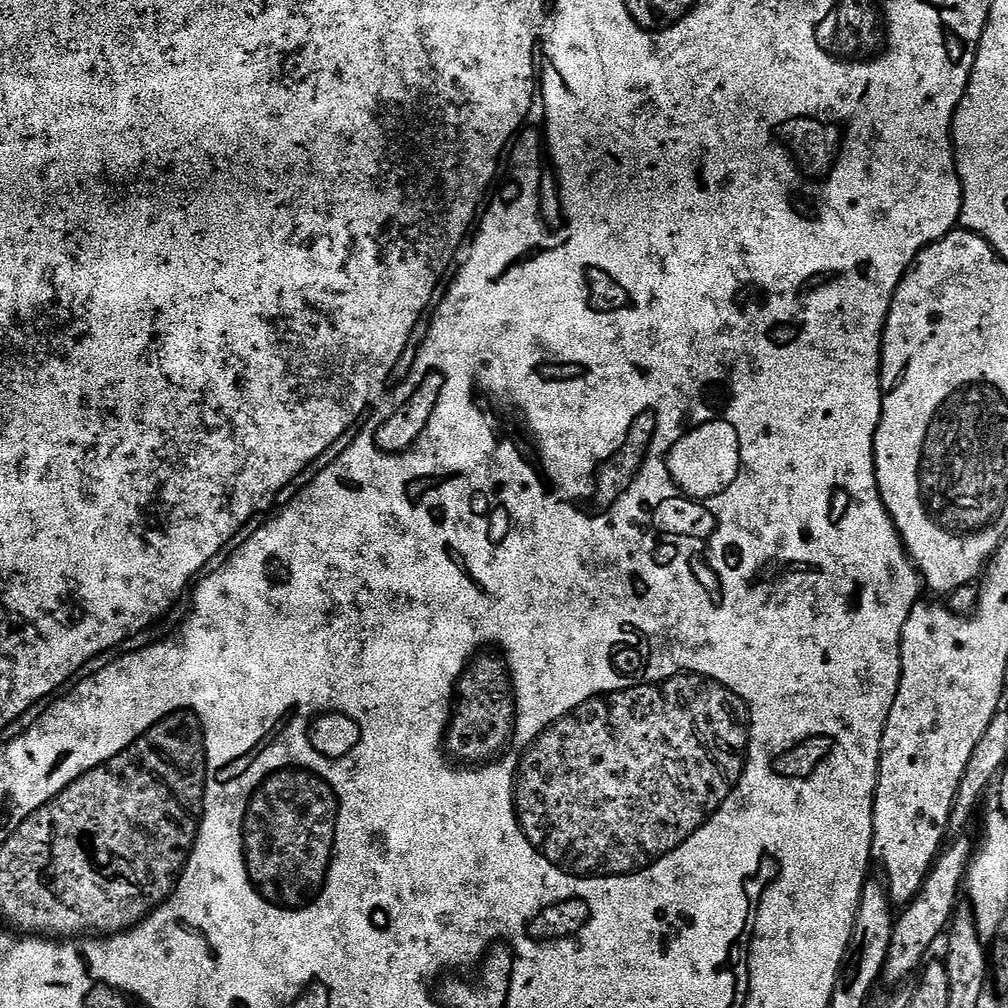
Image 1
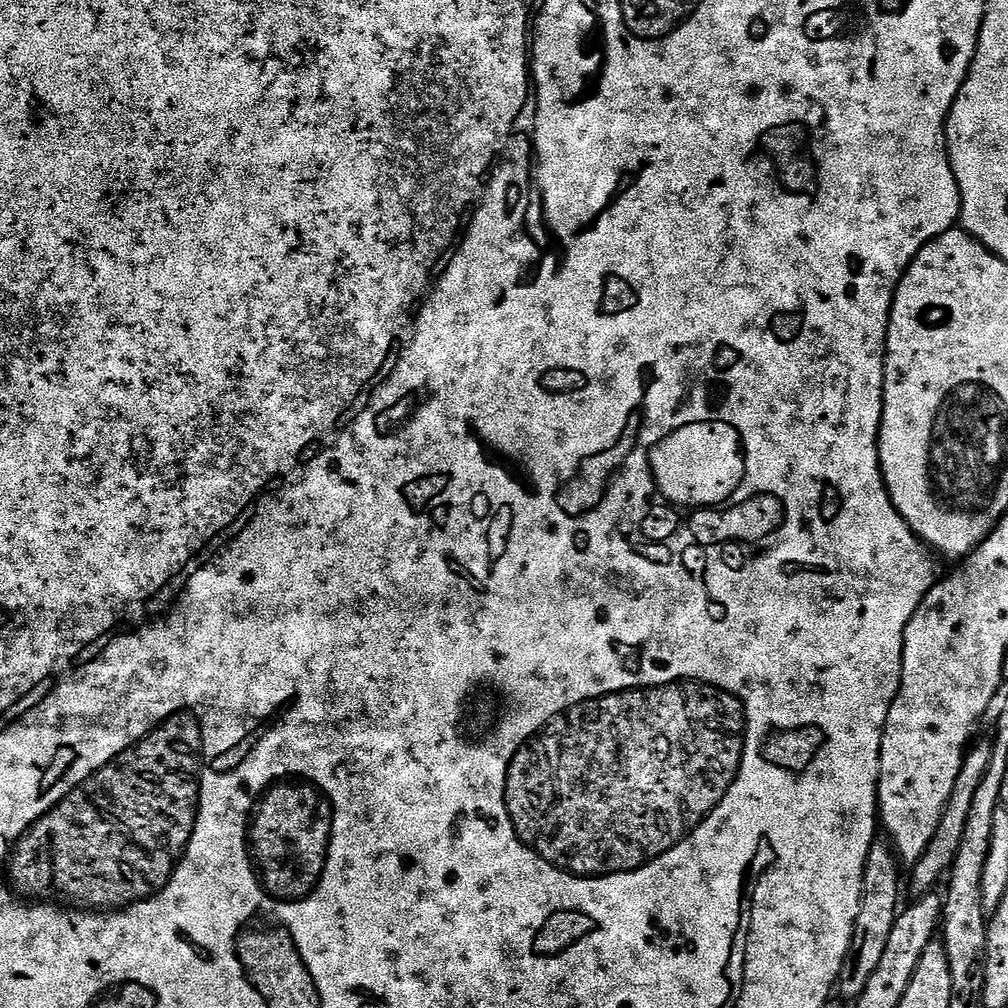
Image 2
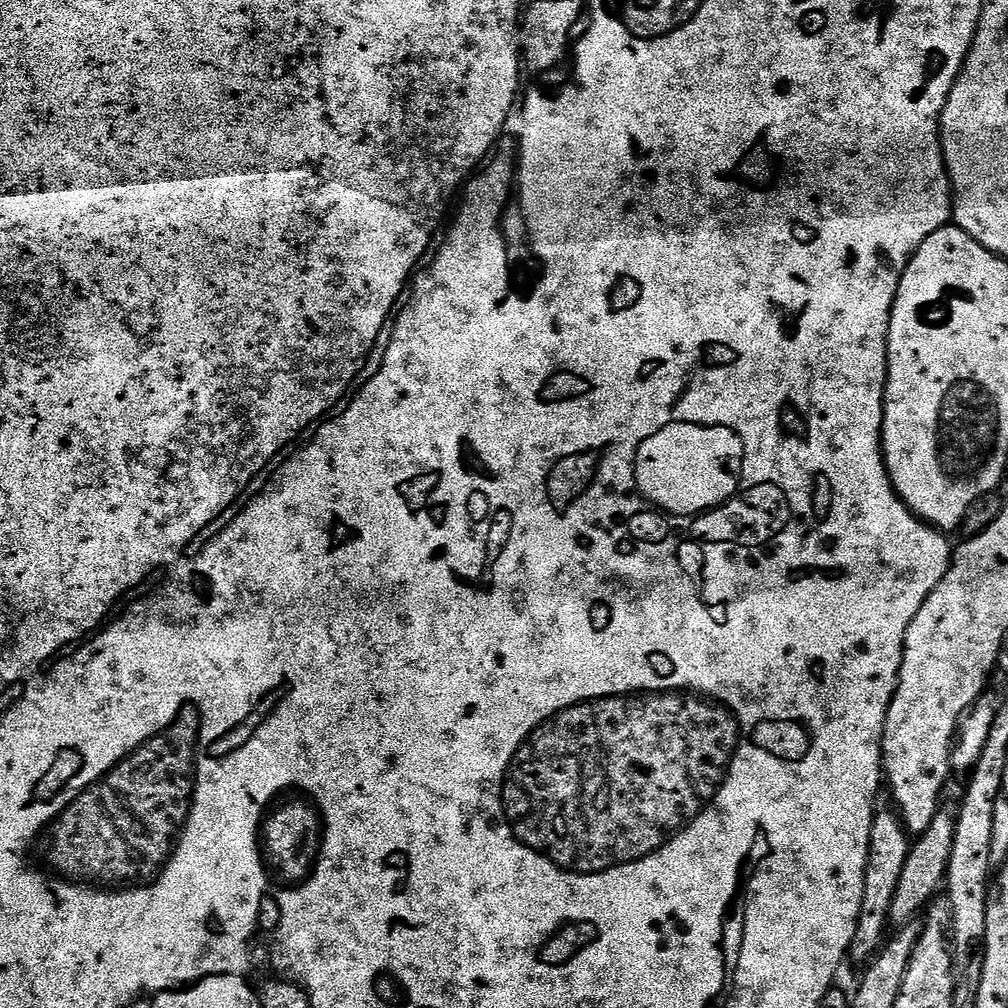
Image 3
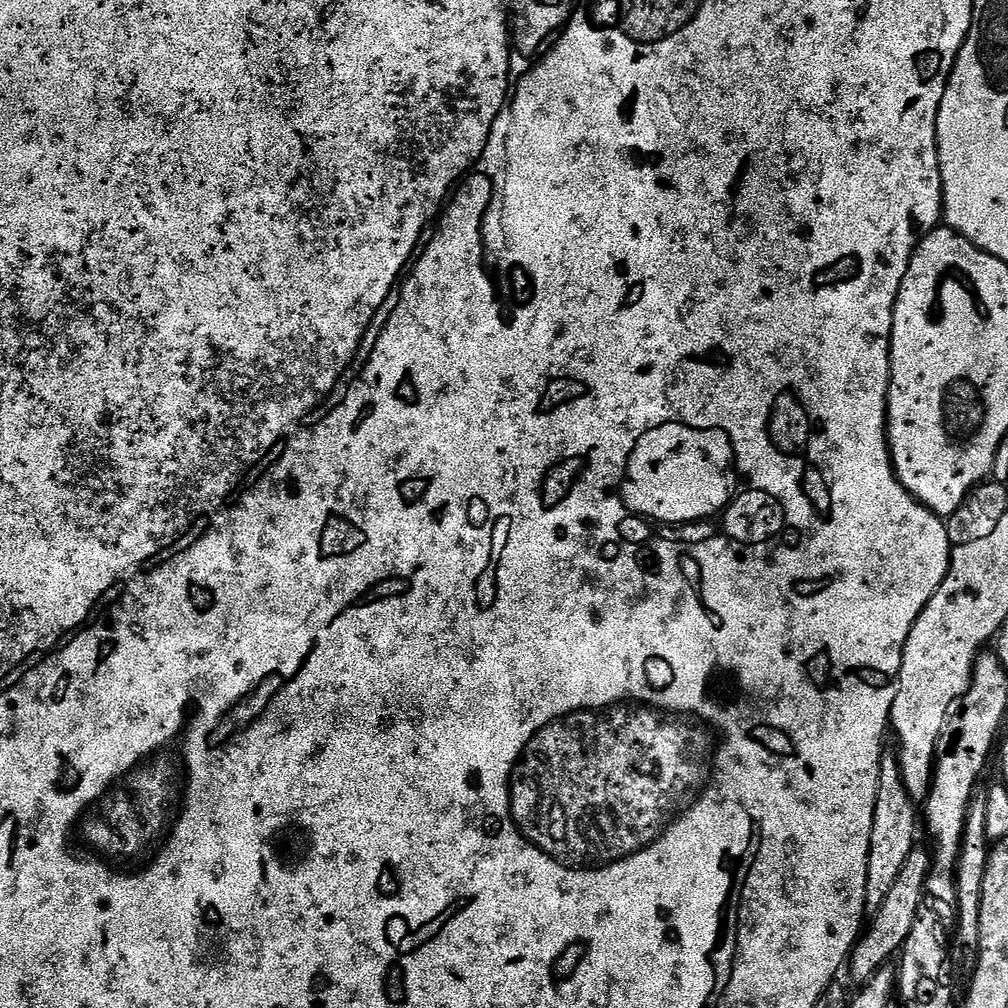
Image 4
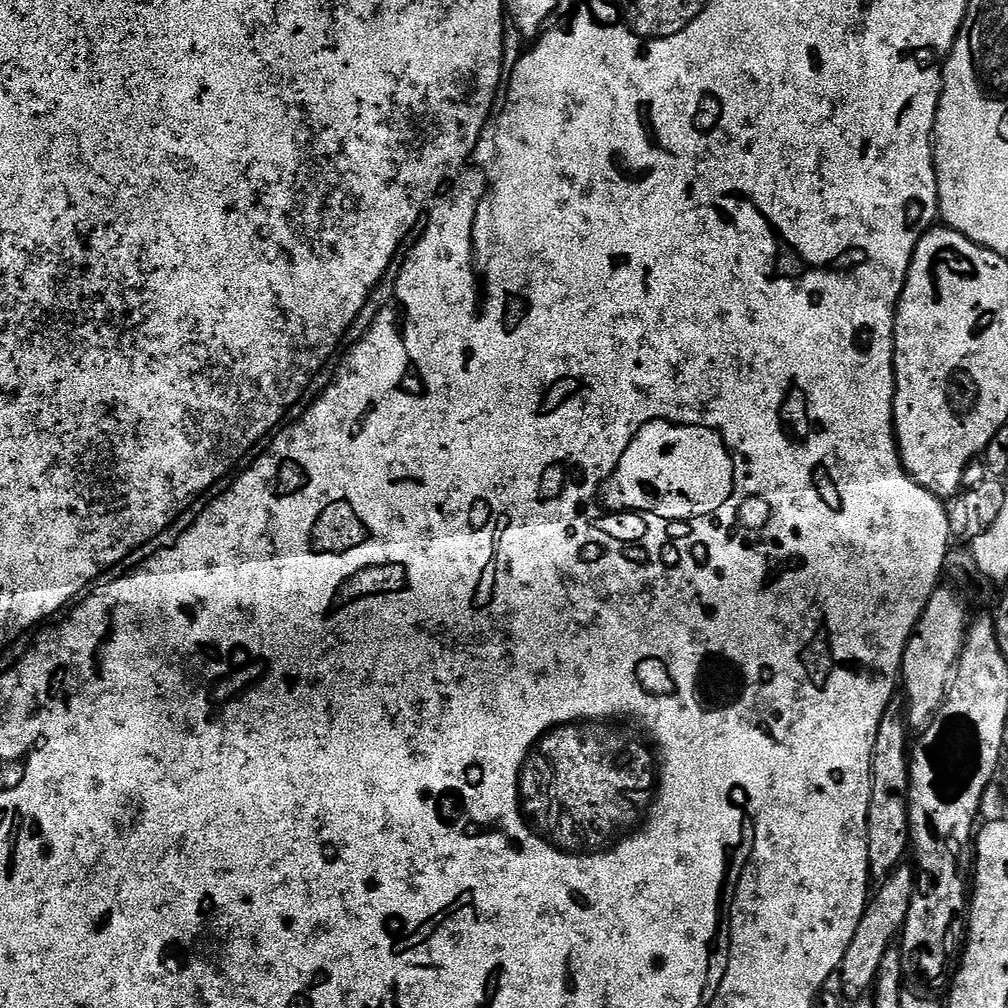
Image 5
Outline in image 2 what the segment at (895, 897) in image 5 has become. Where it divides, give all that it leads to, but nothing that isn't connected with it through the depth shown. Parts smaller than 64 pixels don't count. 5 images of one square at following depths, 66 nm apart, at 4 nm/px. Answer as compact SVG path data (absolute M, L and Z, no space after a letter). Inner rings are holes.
M991 739L978 740L965 751L962 770L958 770L954 790L950 790L950 802L946 802L946 810L942 810L942 822L938 822L938 830L934 832L934 838L930 840L926 854L922 854L922 858L918 858L918 862L911 865L913 892L911 895L913 897L929 895L935 889L932 887L939 880L941 883L946 874L952 871L952 863L958 854L958 846L962 846L962 833L966 831L966 818L970 818L970 806L974 803L974 793L978 791L978 786L982 783L982 778L986 774L986 766L990 766Z

